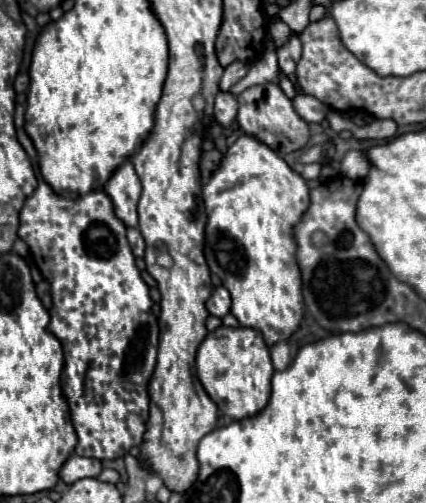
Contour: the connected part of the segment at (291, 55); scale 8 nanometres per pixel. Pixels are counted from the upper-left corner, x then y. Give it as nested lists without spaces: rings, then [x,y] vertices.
[[[290,37],[288,43],[284,43],[284,45],[280,45],[280,47],[276,49],[280,69],[294,81],[294,85],[296,85],[294,69],[296,69],[296,61],[300,59],[300,51],[302,51],[302,43],[300,43],[298,37]]]

